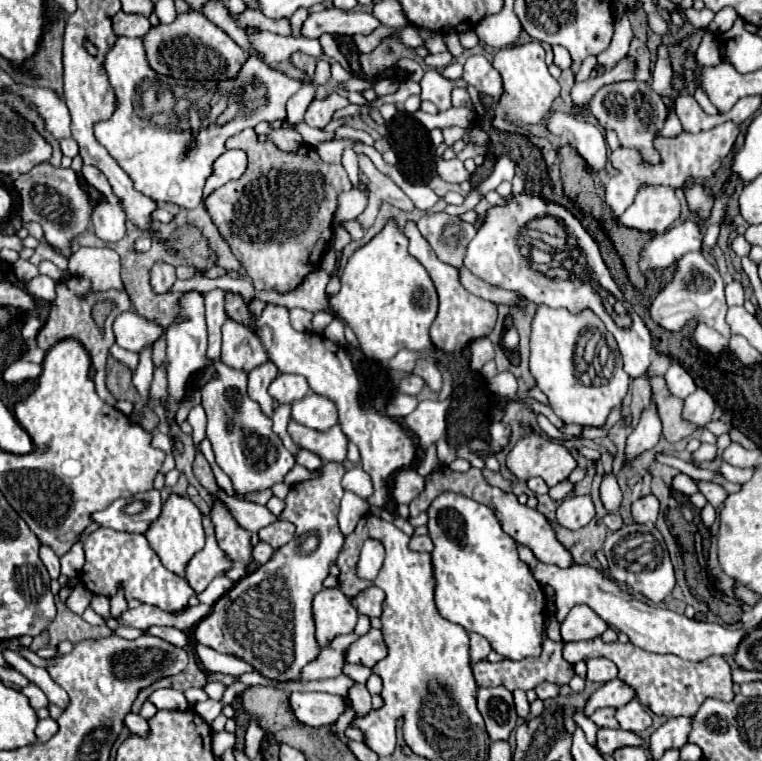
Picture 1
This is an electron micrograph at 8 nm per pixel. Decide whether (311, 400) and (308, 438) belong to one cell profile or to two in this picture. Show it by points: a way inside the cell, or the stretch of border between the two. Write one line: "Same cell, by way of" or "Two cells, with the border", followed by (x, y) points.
Two cells, with the border (291, 418), (296, 423), (310, 429), (315, 429), (317, 432), (328, 432), (334, 425), (338, 424)

